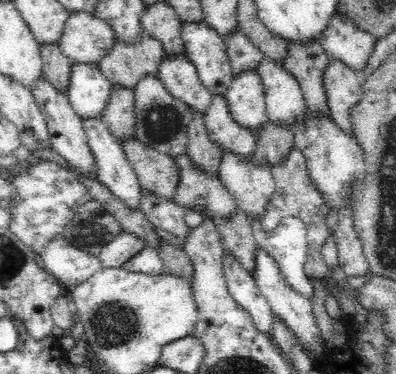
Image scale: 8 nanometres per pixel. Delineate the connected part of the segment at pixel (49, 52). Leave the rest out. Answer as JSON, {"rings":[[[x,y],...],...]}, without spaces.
{"rings":[[[58,43],[40,45],[43,78],[60,93],[68,91],[73,63],[62,53]]]}

